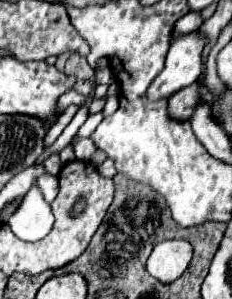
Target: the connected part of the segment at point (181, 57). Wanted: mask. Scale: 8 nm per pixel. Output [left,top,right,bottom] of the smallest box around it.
[147,31,207,101]

